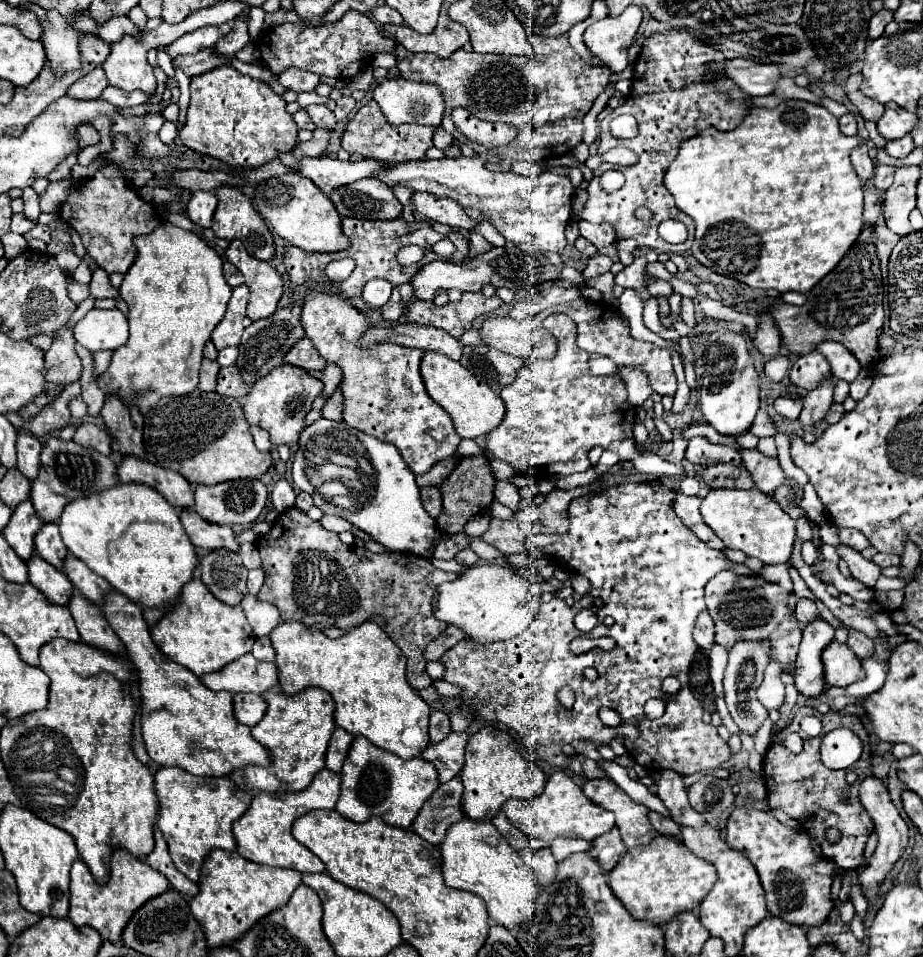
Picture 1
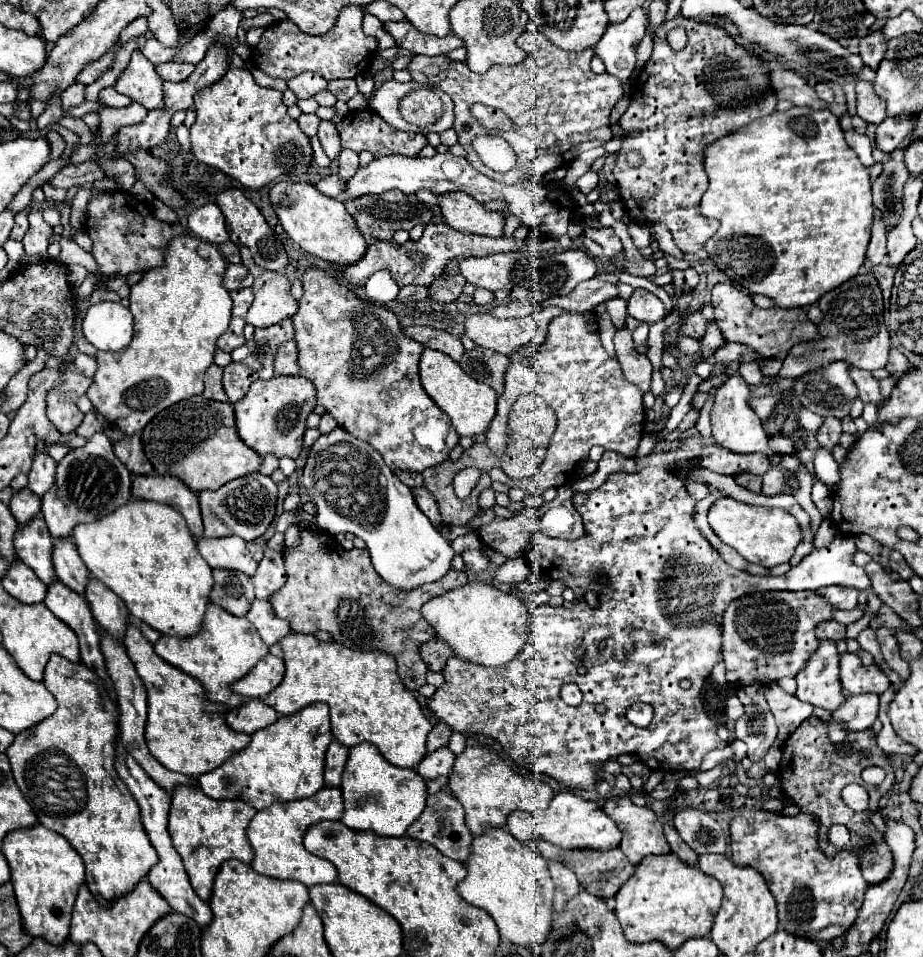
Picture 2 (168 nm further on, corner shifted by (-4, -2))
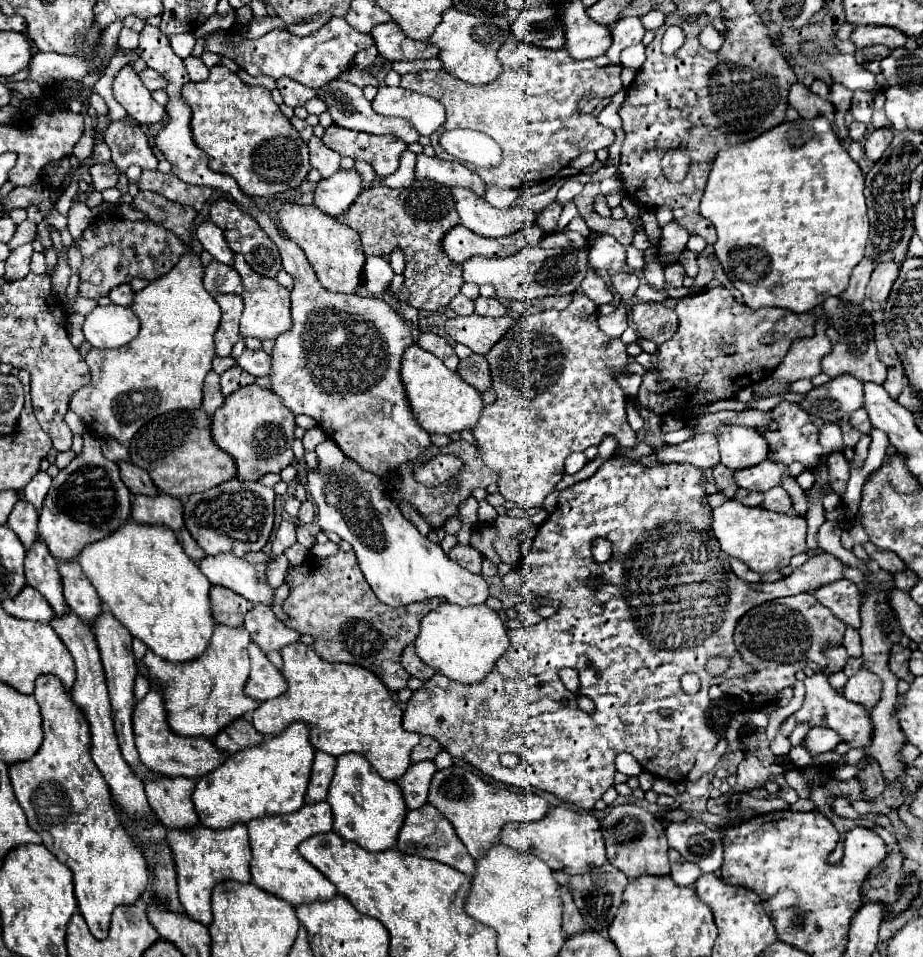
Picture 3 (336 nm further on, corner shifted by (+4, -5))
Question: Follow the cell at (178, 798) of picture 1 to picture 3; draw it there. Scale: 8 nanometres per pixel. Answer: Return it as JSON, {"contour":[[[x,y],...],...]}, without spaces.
{"contour":[[[236,822],[230,828],[222,830],[210,830],[204,824],[196,824],[190,828],[168,828],[166,842],[174,856],[174,868],[176,868],[176,882],[178,882],[178,896],[180,904],[184,906],[186,914],[190,918],[210,924],[212,922],[212,908],[210,908],[210,896],[212,888],[222,880],[238,880],[248,882],[250,880],[250,840],[248,840],[248,828],[242,822]]]}

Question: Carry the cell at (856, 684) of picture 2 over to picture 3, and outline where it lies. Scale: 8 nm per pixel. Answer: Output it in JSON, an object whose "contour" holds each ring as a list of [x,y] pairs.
{"contour":[[[860,668],[854,676],[848,678],[844,686],[844,696],[846,700],[864,706],[870,712],[880,698],[880,688],[880,678],[874,676],[870,670]]]}

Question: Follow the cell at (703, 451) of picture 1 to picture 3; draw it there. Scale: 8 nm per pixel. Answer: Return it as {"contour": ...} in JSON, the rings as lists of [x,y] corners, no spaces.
{"contour":[[[766,458],[766,462],[760,462],[758,466],[750,466],[750,468],[742,468],[742,470],[734,470],[732,472],[736,484],[740,488],[748,488],[748,490],[756,490],[756,492],[766,492],[772,486],[778,486],[784,472]]]}

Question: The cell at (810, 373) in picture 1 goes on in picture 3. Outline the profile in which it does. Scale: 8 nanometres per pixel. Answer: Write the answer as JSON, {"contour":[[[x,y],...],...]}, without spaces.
{"contour":[[[840,374],[806,392],[798,406],[824,422],[840,422],[862,408],[862,382],[850,374]]]}

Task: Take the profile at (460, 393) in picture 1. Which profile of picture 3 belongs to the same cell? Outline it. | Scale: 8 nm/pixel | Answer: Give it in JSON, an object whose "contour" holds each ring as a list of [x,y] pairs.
{"contour":[[[412,344],[402,356],[400,368],[402,384],[406,388],[406,396],[410,400],[412,412],[416,420],[424,426],[424,430],[432,434],[454,434],[462,430],[472,430],[480,420],[484,402],[482,394],[474,390],[468,382],[464,382],[456,372],[448,370],[434,354],[422,350],[418,344]]]}

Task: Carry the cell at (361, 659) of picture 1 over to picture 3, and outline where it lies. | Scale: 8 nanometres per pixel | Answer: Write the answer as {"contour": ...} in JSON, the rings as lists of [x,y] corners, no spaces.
{"contour":[[[294,642],[280,650],[288,690],[262,702],[252,712],[252,722],[266,738],[280,734],[296,720],[312,728],[312,746],[332,756],[348,752],[362,754],[374,770],[386,780],[400,780],[410,768],[410,752],[420,742],[420,734],[402,728],[402,710],[390,696],[382,680],[356,664],[330,664],[322,660],[312,646]]]}

